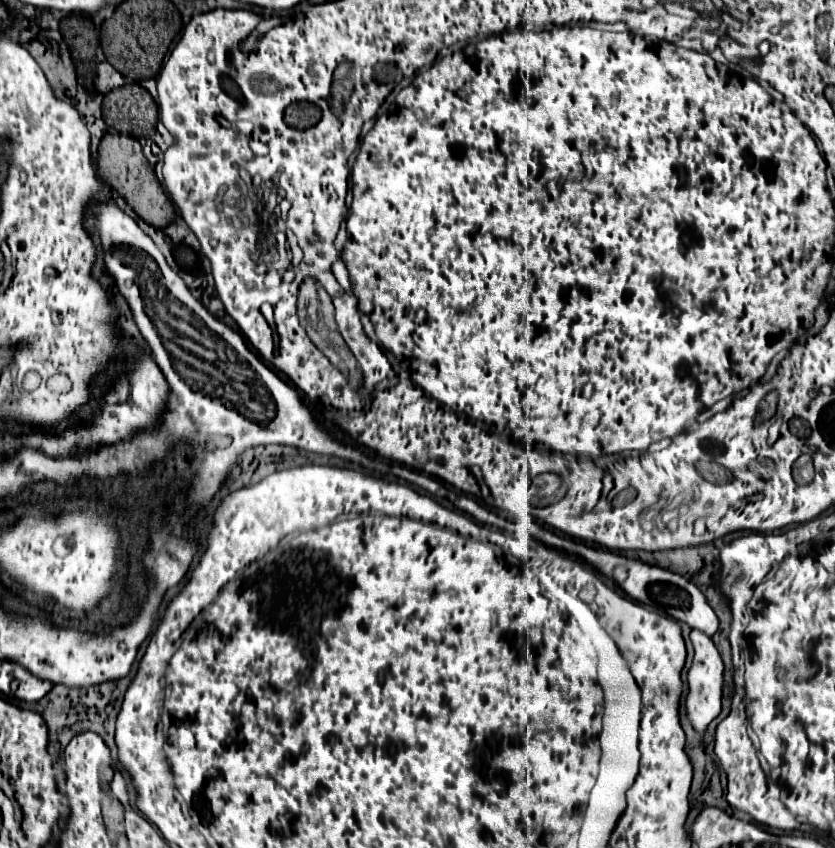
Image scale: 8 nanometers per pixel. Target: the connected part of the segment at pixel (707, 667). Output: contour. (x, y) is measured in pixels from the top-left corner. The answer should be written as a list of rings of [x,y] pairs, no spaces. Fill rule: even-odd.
[[[694,629],[694,631],[690,633],[690,639],[692,639],[692,643],[694,643],[696,655],[694,655],[694,663],[692,663],[690,671],[688,671],[690,693],[688,693],[688,699],[686,699],[686,711],[688,711],[688,719],[690,719],[690,723],[694,725],[694,729],[696,729],[698,733],[704,733],[706,727],[708,727],[708,723],[710,723],[712,719],[716,719],[716,717],[720,715],[720,709],[722,709],[724,663],[722,663],[722,657],[720,657],[720,653],[718,653],[714,641],[712,641],[706,633]]]

